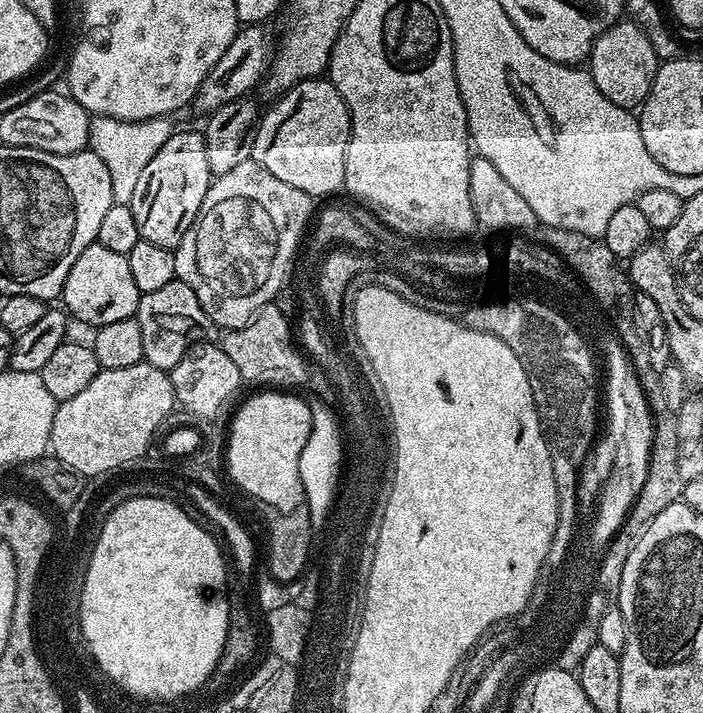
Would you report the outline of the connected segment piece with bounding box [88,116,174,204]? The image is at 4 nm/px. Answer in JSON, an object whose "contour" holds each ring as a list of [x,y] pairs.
{"contour":[[[92,116],[88,126],[88,148],[110,170],[110,190],[117,204],[131,204],[134,198],[134,186],[138,186],[138,177],[150,163],[150,158],[162,150],[162,146],[172,136],[173,121],[168,118],[143,120],[142,122],[122,122],[105,116]]]}

